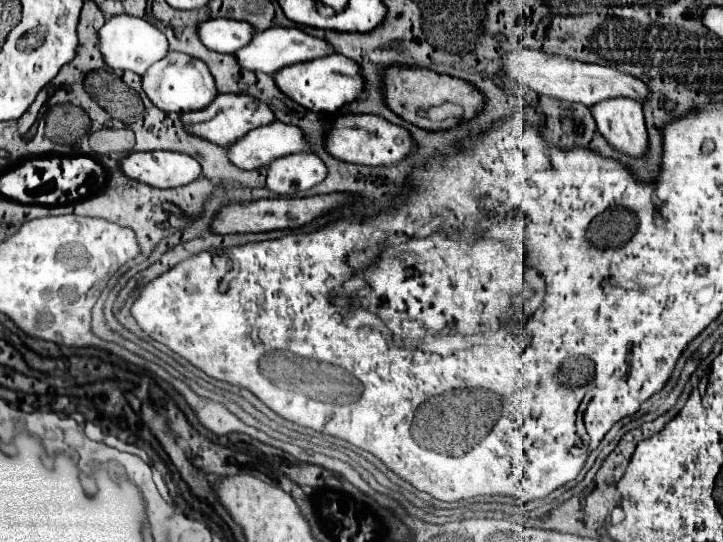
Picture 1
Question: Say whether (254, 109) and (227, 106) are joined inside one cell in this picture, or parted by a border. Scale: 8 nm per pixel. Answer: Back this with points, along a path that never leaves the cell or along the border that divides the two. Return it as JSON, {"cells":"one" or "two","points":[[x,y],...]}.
{"cells":"one","points":[[240,101],[227,103]]}

